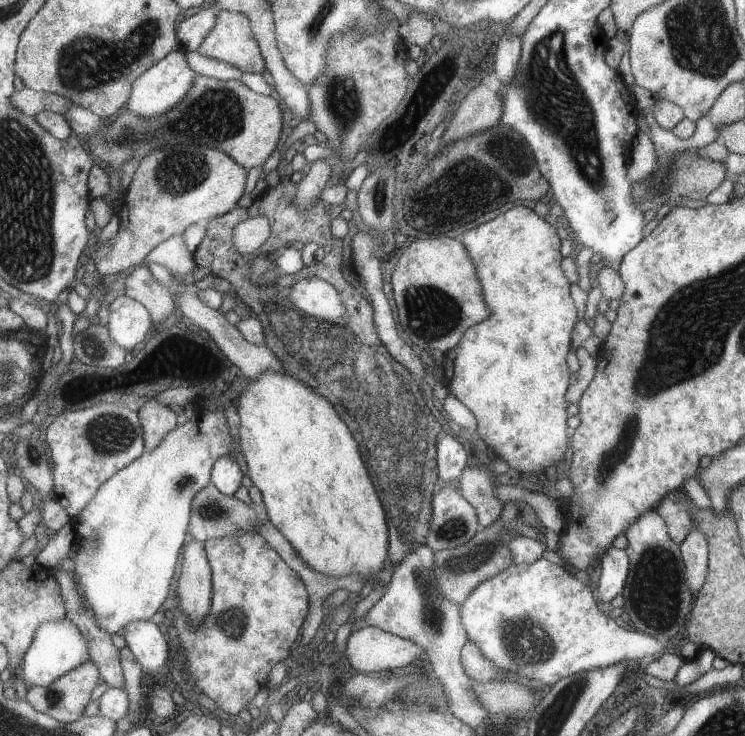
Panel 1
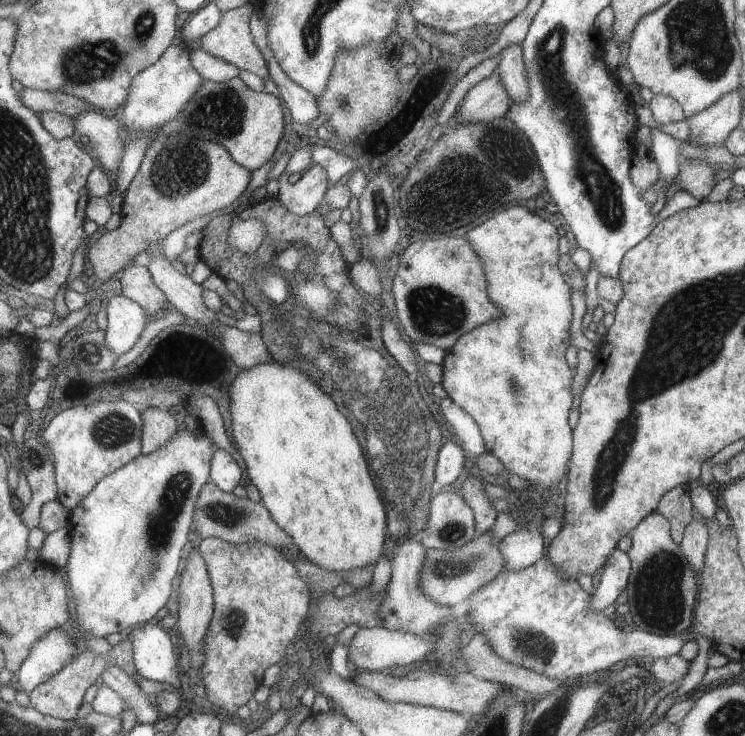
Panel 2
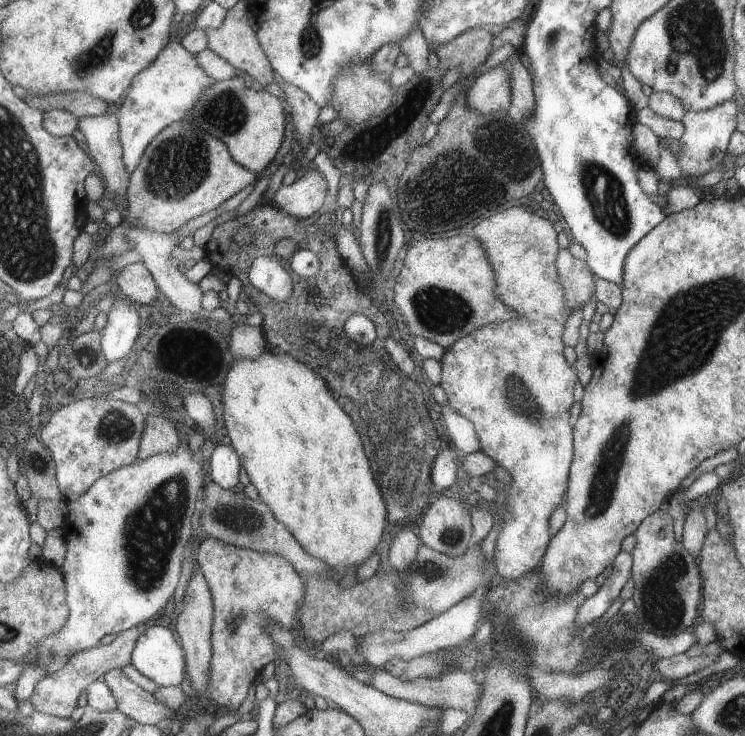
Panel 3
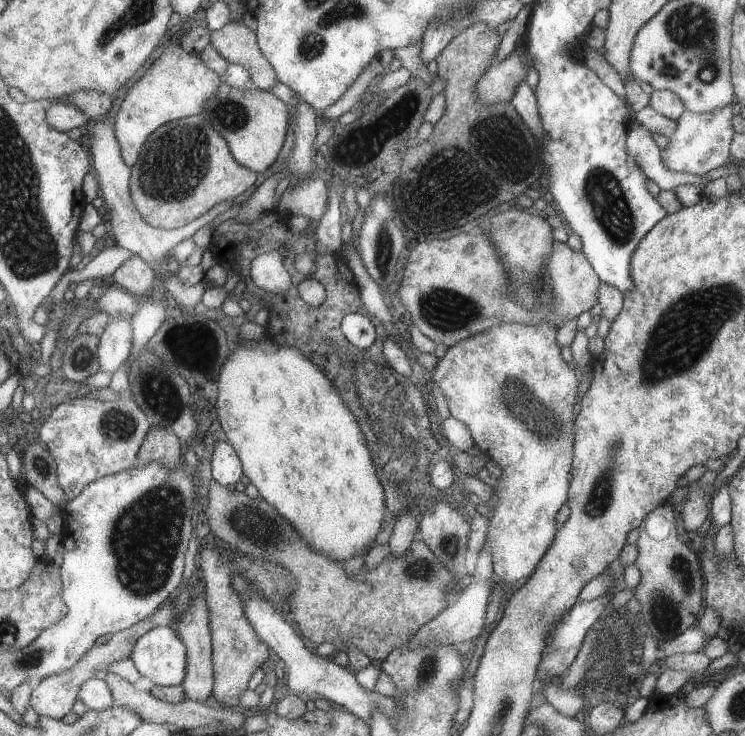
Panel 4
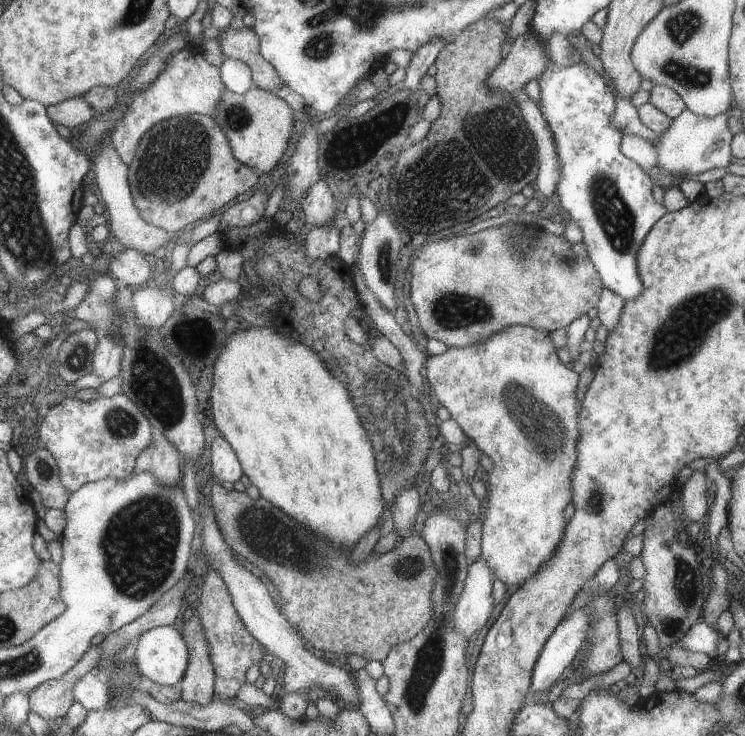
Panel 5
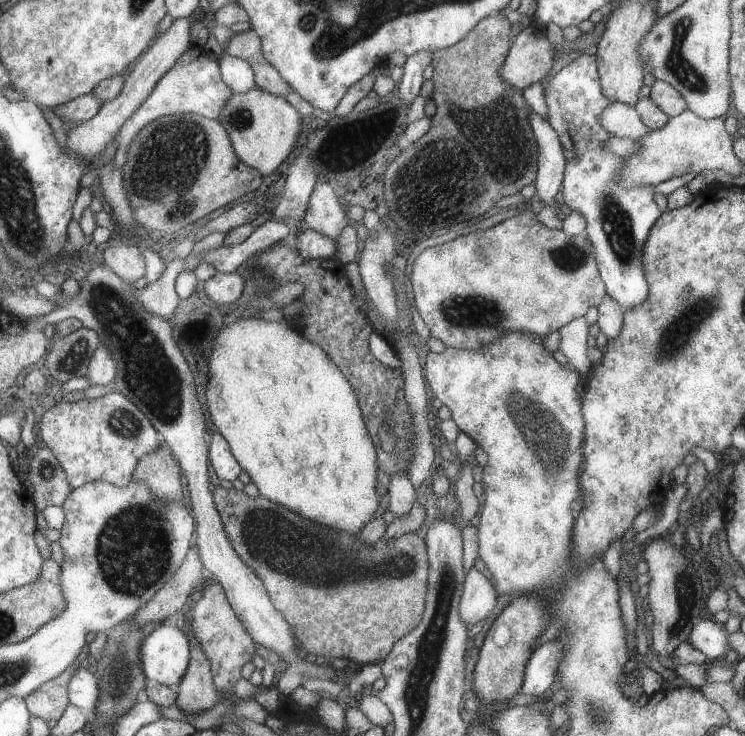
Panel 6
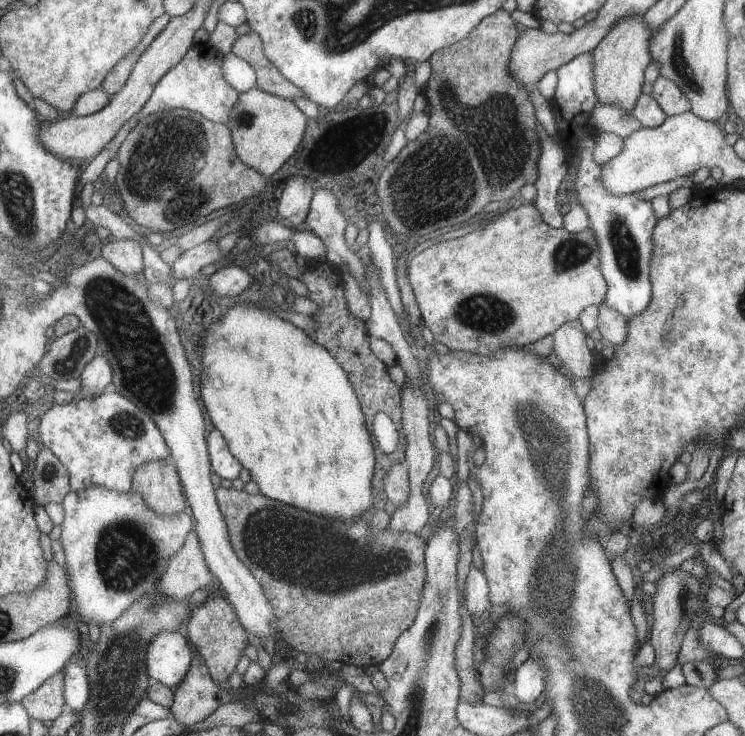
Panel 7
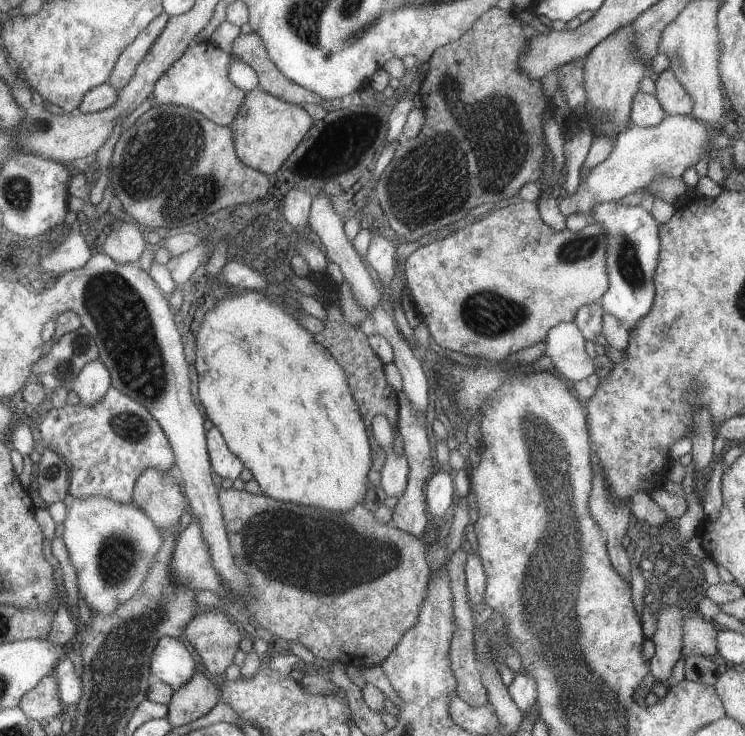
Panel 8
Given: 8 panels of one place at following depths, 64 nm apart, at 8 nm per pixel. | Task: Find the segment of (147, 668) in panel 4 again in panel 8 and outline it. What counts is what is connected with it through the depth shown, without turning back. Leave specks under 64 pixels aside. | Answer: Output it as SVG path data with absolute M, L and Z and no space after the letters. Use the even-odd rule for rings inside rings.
M159 638L150 658L150 673L167 686L176 689L190 680L195 671L195 662L187 648L171 638Z

